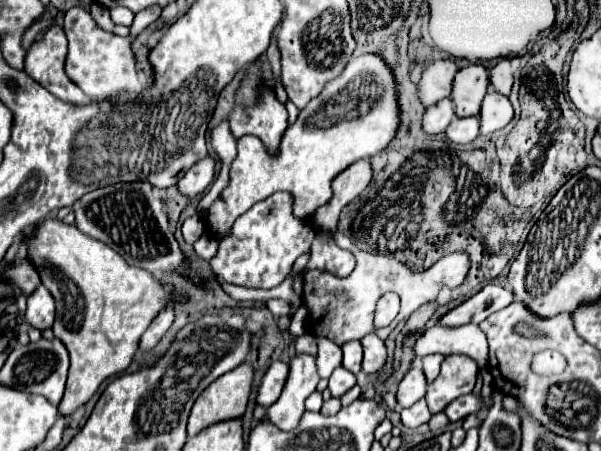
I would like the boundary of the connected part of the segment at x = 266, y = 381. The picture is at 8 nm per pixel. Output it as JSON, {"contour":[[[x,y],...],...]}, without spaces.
{"contour":[[[273,362],[267,372],[263,374],[261,378],[261,384],[257,388],[257,402],[263,406],[263,408],[269,408],[281,394],[281,388],[283,388],[283,382],[287,378],[287,364],[285,362]]]}

